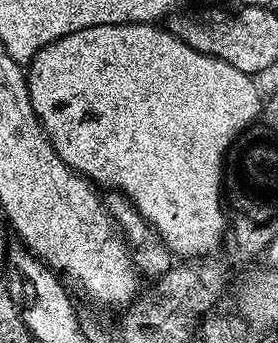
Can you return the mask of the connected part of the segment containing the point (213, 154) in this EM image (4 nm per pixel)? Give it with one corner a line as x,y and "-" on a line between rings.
118,23
117,25
97,25
89,29
81,29
69,33
65,37
61,37
56,43
50,43
40,49
38,53
29,60
29,66
26,68
25,74
27,76
27,88
31,94
31,104
35,106
35,112
39,118
39,123
43,127
43,132
47,134
55,152
61,157
61,161
65,161
65,165
69,165
79,175
84,175
86,179
91,180
92,184
98,185
100,188
111,187
112,192
124,195
130,203
135,205
135,208
142,213
153,225
153,229
157,229
157,233
161,233
161,237
166,241
167,247
179,257
206,257
210,256
218,247
219,242
223,239
229,231
229,215
225,210
225,160
227,152
231,149
231,144
235,142
235,138
240,135
242,131
246,131
252,123
256,122
261,115
261,106
259,107
259,91
255,88
256,80
250,75
241,73
241,69
233,69
233,65
229,65
220,59
214,59
211,55
202,55
197,49
193,49
189,45
185,45
180,41
176,35
172,35
170,31
164,29
162,26
155,23

